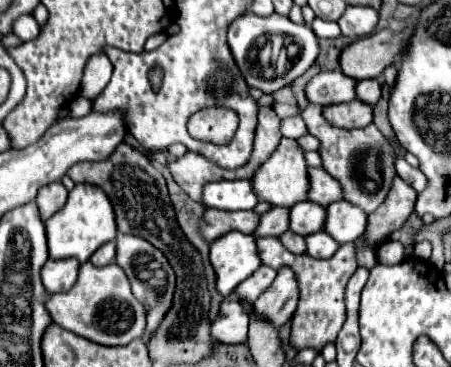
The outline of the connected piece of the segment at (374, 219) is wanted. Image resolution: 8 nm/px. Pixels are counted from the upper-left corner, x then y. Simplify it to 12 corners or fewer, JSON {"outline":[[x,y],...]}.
{"outline":[[395,177],[369,215],[363,241],[375,251],[403,227],[417,193]]}

